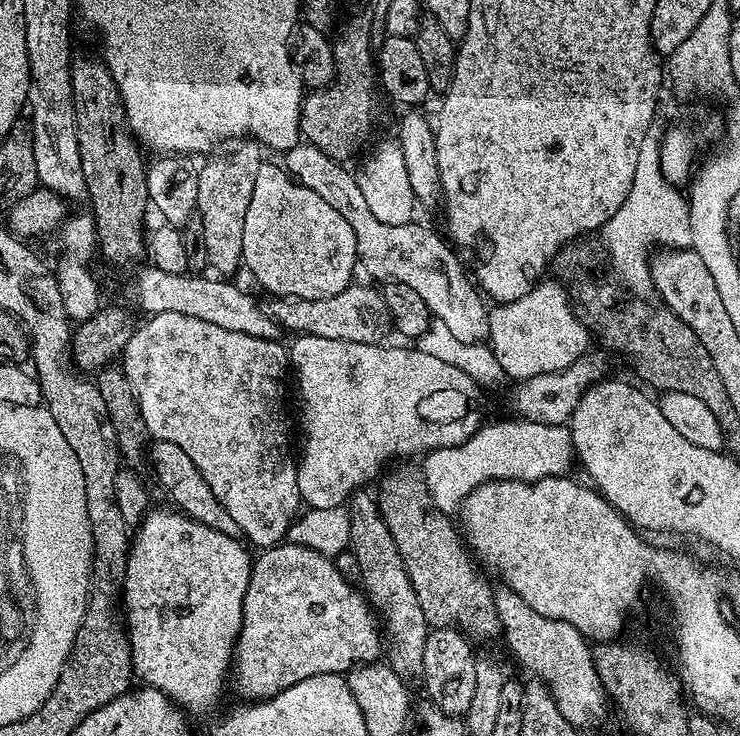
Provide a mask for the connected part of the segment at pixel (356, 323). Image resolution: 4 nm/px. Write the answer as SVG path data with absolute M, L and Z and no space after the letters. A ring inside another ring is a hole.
M353 282L346 290L330 298L318 298L317 300L276 298L271 301L270 311L277 324L283 326L287 331L289 328L292 334L338 338L342 342L379 344L385 339L383 336L387 332L393 331L392 319L390 310L386 310L383 291L371 283L368 284Z

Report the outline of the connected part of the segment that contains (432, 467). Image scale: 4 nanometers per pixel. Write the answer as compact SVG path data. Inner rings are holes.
M511 418L481 425L479 431L458 447L427 453L420 464L436 508L451 515L478 486L492 480L525 480L536 483L544 477L565 475L575 463L572 431L567 425L534 423Z

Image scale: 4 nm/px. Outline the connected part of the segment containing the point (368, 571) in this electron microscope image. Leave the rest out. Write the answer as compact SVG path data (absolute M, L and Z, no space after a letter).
M368 490L357 492L348 501L346 509L350 522L350 551L358 560L362 591L378 613L383 635L387 637L386 663L405 682L419 681L424 675L422 652L426 650L430 625L426 622L426 614L422 614L422 606L418 606L418 594L414 594L402 554L398 554L398 546L394 546L394 538L382 518L377 497L373 493L371 496Z

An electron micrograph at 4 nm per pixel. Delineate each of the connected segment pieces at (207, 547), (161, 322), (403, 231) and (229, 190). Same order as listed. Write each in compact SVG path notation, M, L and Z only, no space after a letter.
M179 510L171 511L172 512L149 511L148 515L144 517L143 522L138 525L134 535L131 537L130 547L128 549L128 565L124 571L122 581L122 596L124 592L124 604L128 609L122 612L122 616L126 621L128 645L132 648L132 670L135 679L139 681L141 685L156 688L163 696L167 696L169 700L182 706L185 713L191 714L191 712L193 712L194 715L200 716L207 710L208 704L216 704L219 702L220 695L224 692L224 679L226 679L227 676L229 679L230 669L234 664L236 642L239 640L240 631L242 630L242 612L244 610L246 592L250 586L253 557L251 555L248 556L247 550L249 551L249 549L245 547L239 539L233 536L226 536L205 524L200 524Z
M158 314L157 316L149 315L147 317L148 320L144 325L140 324L139 327L135 329L130 340L127 342L122 355L122 367L124 370L125 378L130 382L130 386L134 390L134 394L136 395L136 401L138 402L138 406L140 407L140 413L142 414L142 418L146 422L146 426L148 427L148 435L149 437L155 438L156 440L165 440L166 442L170 442L174 446L180 447L182 450L186 450L186 455L190 457L190 462L194 462L194 466L198 468L200 473L202 474L202 478L206 478L206 486L210 486L210 490L214 490L214 498L218 498L218 502L222 504L226 508L226 514L230 514L230 518L234 518L234 522L236 523L239 535L243 537L245 541L249 545L257 544L257 549L263 550L265 548L274 548L277 544L281 543L287 537L288 531L290 530L292 523L296 520L298 513L302 508L302 501L300 499L300 491L298 490L298 474L296 473L296 465L298 463L297 457L292 456L292 428L294 432L294 424L288 421L288 400L284 397L284 379L289 379L290 376L290 356L286 351L285 345L284 348L280 345L280 342L276 340L263 340L262 338L250 338L248 334L238 334L234 330L222 330L222 326L214 326L211 322L202 322L198 318L186 318L186 314Z
M307 142L296 144L289 152L283 153L282 164L289 176L299 180L302 186L314 190L314 194L318 194L318 198L330 202L330 206L334 206L334 210L338 210L338 214L342 214L342 218L346 218L346 222L350 222L350 230L354 234L354 242L356 243L356 259L359 267L365 268L373 276L373 278L371 277L373 281L380 280L376 282L391 282L410 286L410 290L415 290L422 298L422 302L426 302L426 306L433 317L439 323L444 324L446 329L450 330L451 334L454 334L459 341L478 344L489 339L489 305L484 305L486 300L481 289L477 287L469 275L467 277L464 274L463 266L456 261L455 254L457 255L457 253L443 235L440 237L434 229L427 228L426 225L418 224L418 222L398 226L378 222L359 189L355 175L351 171L348 173L344 169L347 167L341 161L331 160L322 150L318 150L318 146Z
M240 142L235 145L236 148L233 152L228 152L225 156L213 155L211 158L213 160L208 160L205 164L201 163L199 165L199 178L198 178L198 198L195 215L202 222L202 234L206 237L206 254L208 259L206 261L207 267L211 269L213 273L219 274L221 277L228 278L233 275L241 267L244 255L242 254L242 226L246 226L246 210L250 210L250 194L254 194L254 178L258 178L258 170L262 163L262 157L260 157L260 152L262 153L262 148L259 143L256 142Z

